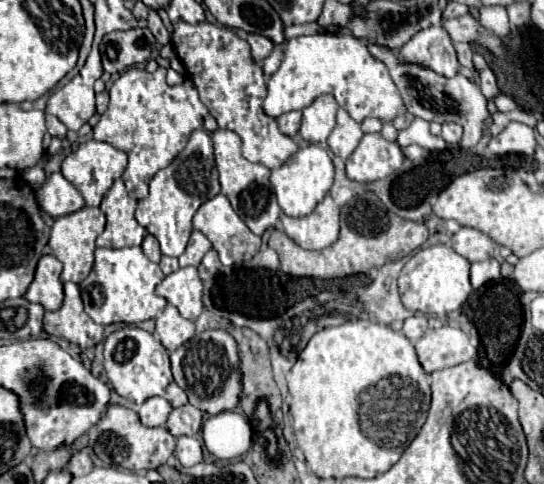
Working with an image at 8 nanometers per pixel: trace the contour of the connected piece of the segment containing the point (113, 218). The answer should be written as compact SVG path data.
M116 180L100 204L100 210L106 214L106 230L98 236L96 246L140 246L146 236L146 228L136 222L136 208L138 204L136 207L136 200L126 192L124 182Z

